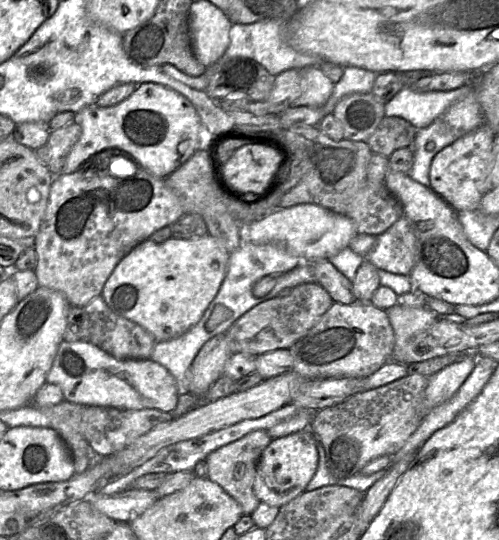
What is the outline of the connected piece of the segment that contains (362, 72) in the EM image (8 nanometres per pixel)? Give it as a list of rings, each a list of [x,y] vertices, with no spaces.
[[[345,67],[343,77],[333,88],[328,102],[323,106],[332,113],[335,105],[345,96],[354,93],[370,93],[378,74],[358,67]]]

